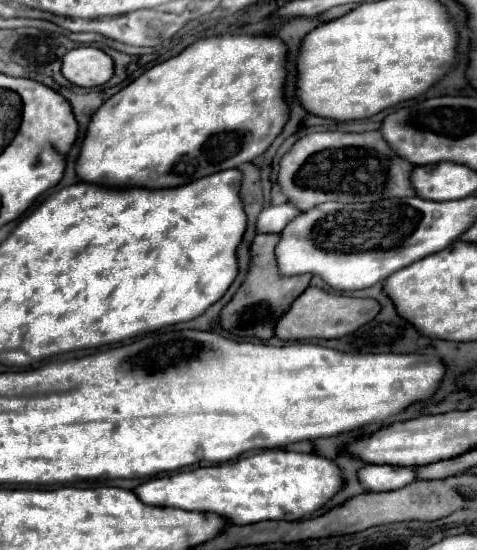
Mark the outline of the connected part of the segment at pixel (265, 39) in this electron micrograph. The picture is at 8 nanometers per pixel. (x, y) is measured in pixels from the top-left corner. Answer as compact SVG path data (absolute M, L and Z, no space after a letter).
M218 34L200 38L178 56L146 70L92 116L76 164L80 180L102 186L174 188L262 156L290 118L284 100L286 52L284 40L276 36Z

